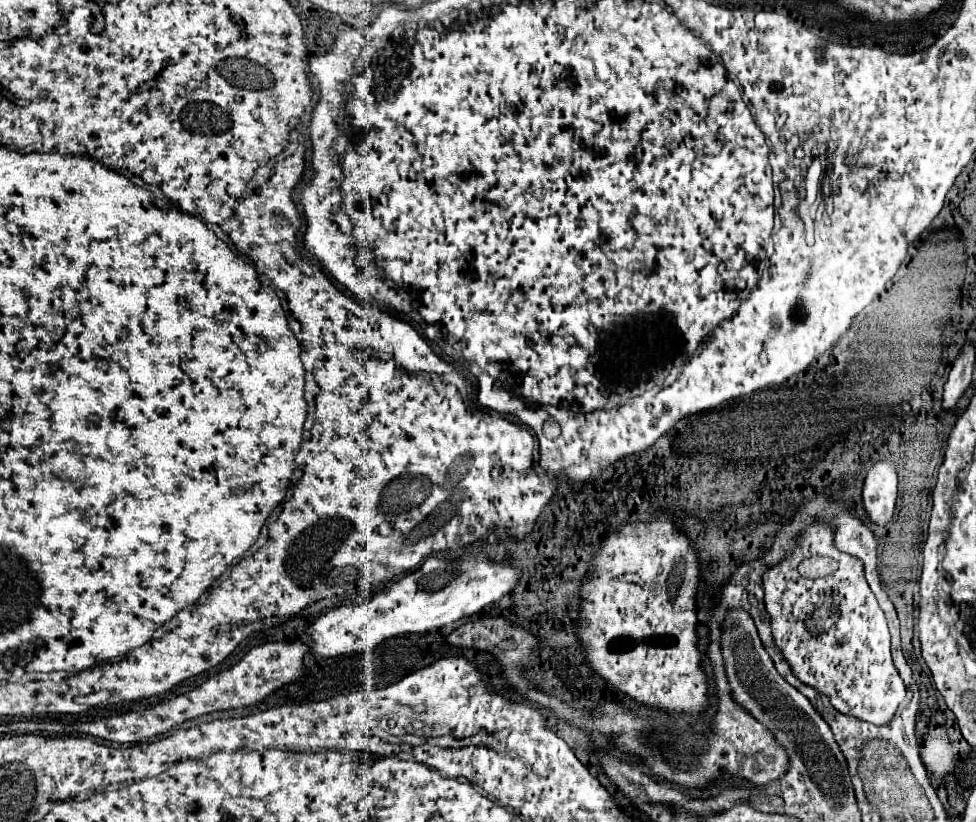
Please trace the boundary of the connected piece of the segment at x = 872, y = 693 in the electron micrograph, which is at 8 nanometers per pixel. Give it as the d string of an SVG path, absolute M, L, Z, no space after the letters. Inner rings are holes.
M814 521L801 531L801 541L799 541L795 549L785 557L785 561L781 561L779 565L771 567L771 569L763 575L765 609L769 611L769 615L773 617L773 635L775 635L775 641L777 641L777 645L779 645L779 649L783 651L785 659L791 663L793 673L795 673L803 683L807 683L807 685L811 685L811 687L823 691L823 693L829 697L831 705L833 705L839 713L853 715L853 717L857 717L857 719L863 719L863 721L869 721L869 723L875 723L875 725L883 725L889 717L895 715L899 703L903 701L903 697L905 697L905 685L903 685L903 681L901 681L901 677L899 677L899 673L897 673L897 669L895 669L895 665L893 665L893 661L891 661L889 629L887 629L887 623L885 623L885 615L883 615L883 611L879 609L877 599L875 599L873 591L869 589L869 585L867 585L867 581L865 581L863 563L861 563L857 557L851 557L851 555L845 555L845 553L837 551L837 549L831 545L831 537L833 537L833 527L829 527L828 523L825 522ZM807 555L825 555L825 557L831 557L831 559L835 559L835 561L839 563L839 567L837 567L837 571L835 571L831 577L805 579L805 577L799 575L797 567L799 567L799 563L801 563L803 559L808 558Z

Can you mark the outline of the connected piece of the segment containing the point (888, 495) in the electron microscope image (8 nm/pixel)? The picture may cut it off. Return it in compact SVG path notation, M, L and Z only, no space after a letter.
M879 461L867 473L863 485L863 507L875 525L887 525L893 519L897 501L897 467Z

